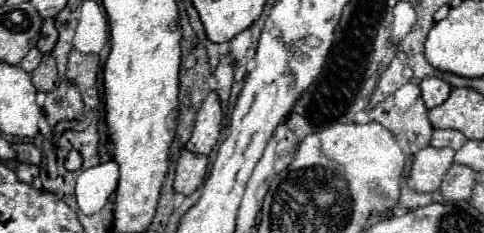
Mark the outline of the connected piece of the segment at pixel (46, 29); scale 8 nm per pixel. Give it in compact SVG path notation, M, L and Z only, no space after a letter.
M46 19L46 21L42 23L42 35L40 35L36 47L38 47L42 53L48 53L48 51L52 51L52 47L56 45L56 39L58 39L56 27L54 27L54 23L52 23L50 19Z

